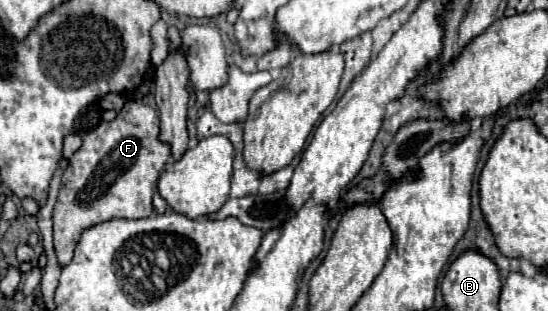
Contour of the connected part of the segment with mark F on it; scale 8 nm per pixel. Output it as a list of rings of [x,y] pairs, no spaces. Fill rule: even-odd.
[[[127,101],[117,117],[83,137],[81,149],[69,159],[53,209],[53,243],[61,267],[71,263],[83,229],[113,219],[143,219],[153,213],[151,197],[161,169],[171,159],[169,143],[159,139],[159,115],[153,107]]]

